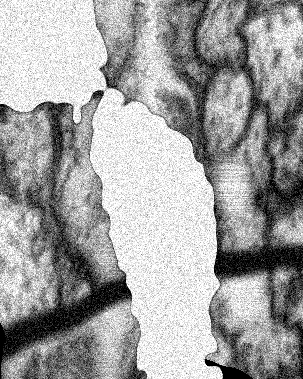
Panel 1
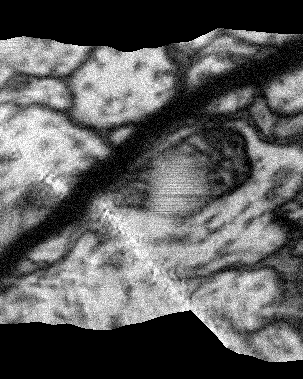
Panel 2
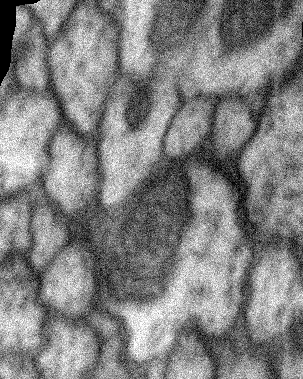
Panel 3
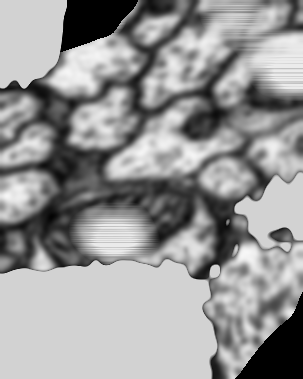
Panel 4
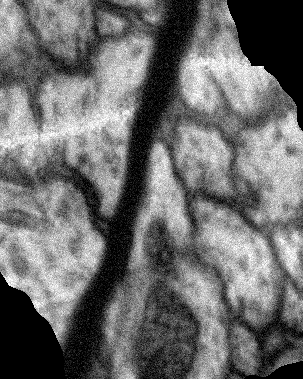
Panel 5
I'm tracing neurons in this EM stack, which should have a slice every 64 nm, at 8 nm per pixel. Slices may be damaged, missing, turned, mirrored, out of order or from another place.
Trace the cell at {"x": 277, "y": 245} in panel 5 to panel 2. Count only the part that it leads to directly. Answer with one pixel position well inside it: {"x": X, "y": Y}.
{"x": 54, "y": 94}

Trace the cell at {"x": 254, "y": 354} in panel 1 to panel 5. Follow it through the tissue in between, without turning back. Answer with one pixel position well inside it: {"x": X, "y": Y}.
{"x": 296, "y": 313}

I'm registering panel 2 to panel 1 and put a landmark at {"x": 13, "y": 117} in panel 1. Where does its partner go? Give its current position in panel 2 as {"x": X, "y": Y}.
{"x": 257, "y": 306}

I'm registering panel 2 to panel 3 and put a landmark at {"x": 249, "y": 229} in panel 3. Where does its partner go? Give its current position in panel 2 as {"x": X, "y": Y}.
{"x": 186, "y": 273}

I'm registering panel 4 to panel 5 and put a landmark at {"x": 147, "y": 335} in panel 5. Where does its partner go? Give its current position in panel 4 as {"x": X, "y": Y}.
{"x": 285, "y": 109}

